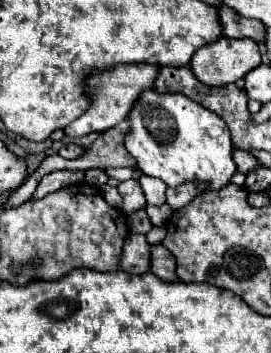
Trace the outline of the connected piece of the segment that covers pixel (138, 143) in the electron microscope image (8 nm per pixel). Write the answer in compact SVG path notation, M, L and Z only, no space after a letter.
M147 90L133 106L129 122L131 132L125 146L143 174L159 178L167 186L201 182L205 184L205 192L221 190L231 184L237 172L237 164L233 162L235 148L221 116L181 94L157 94L155 90Z

